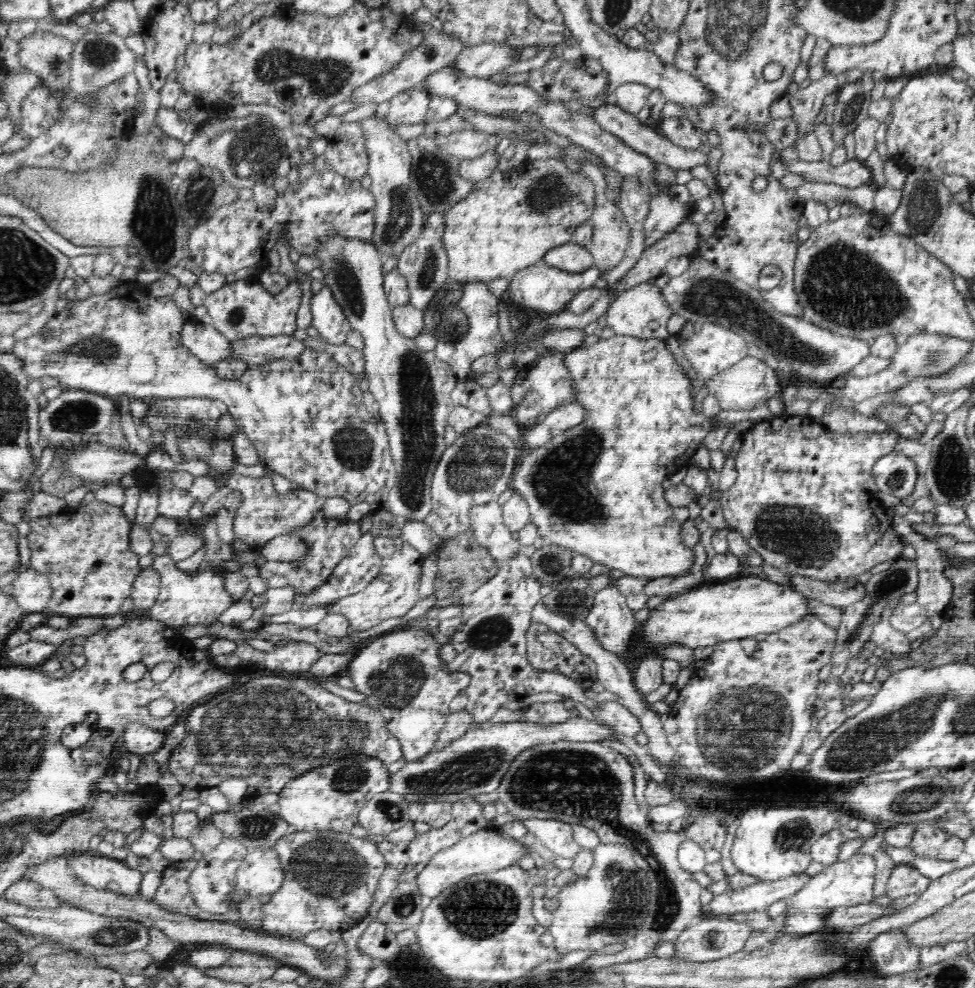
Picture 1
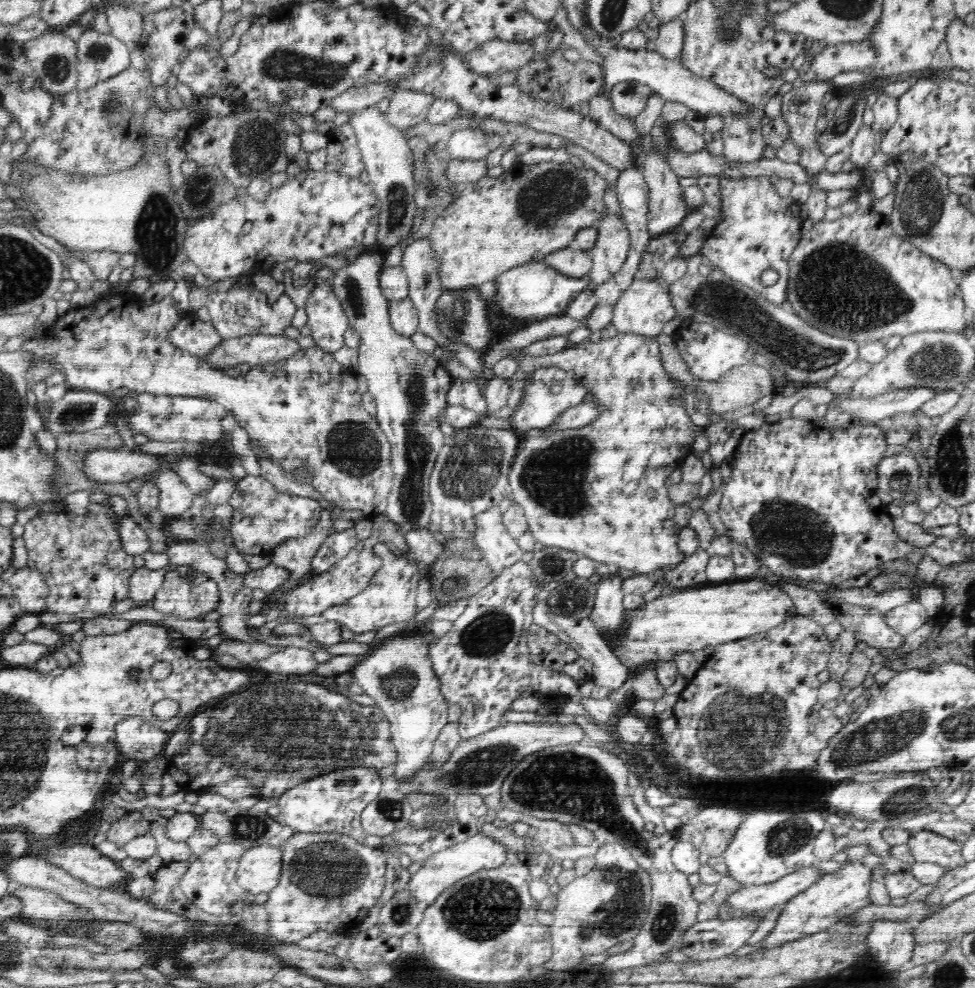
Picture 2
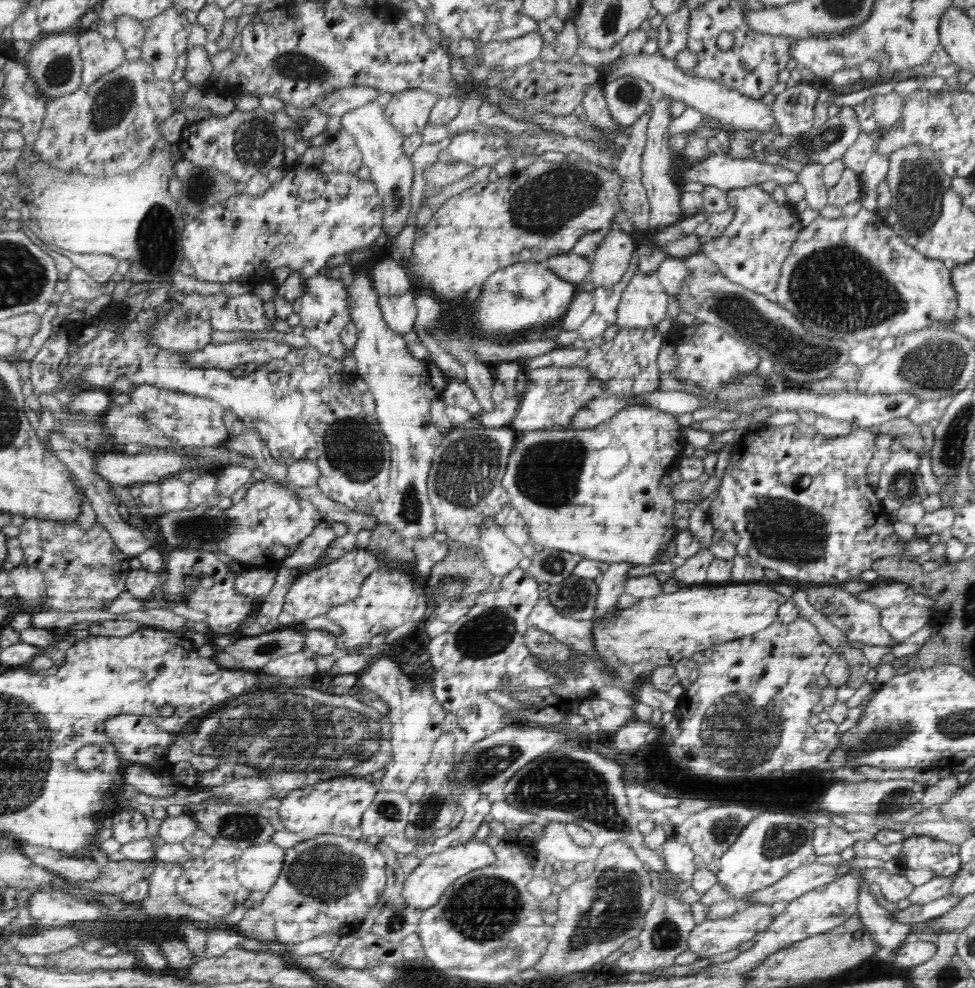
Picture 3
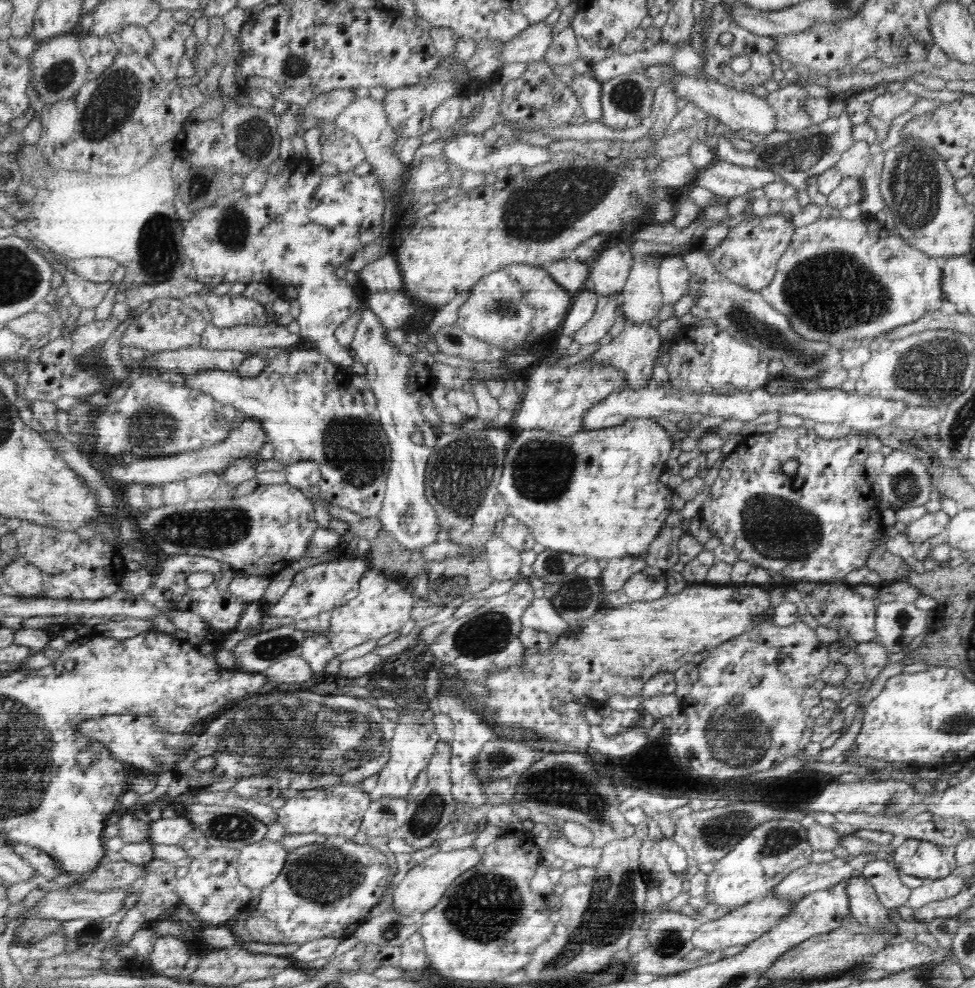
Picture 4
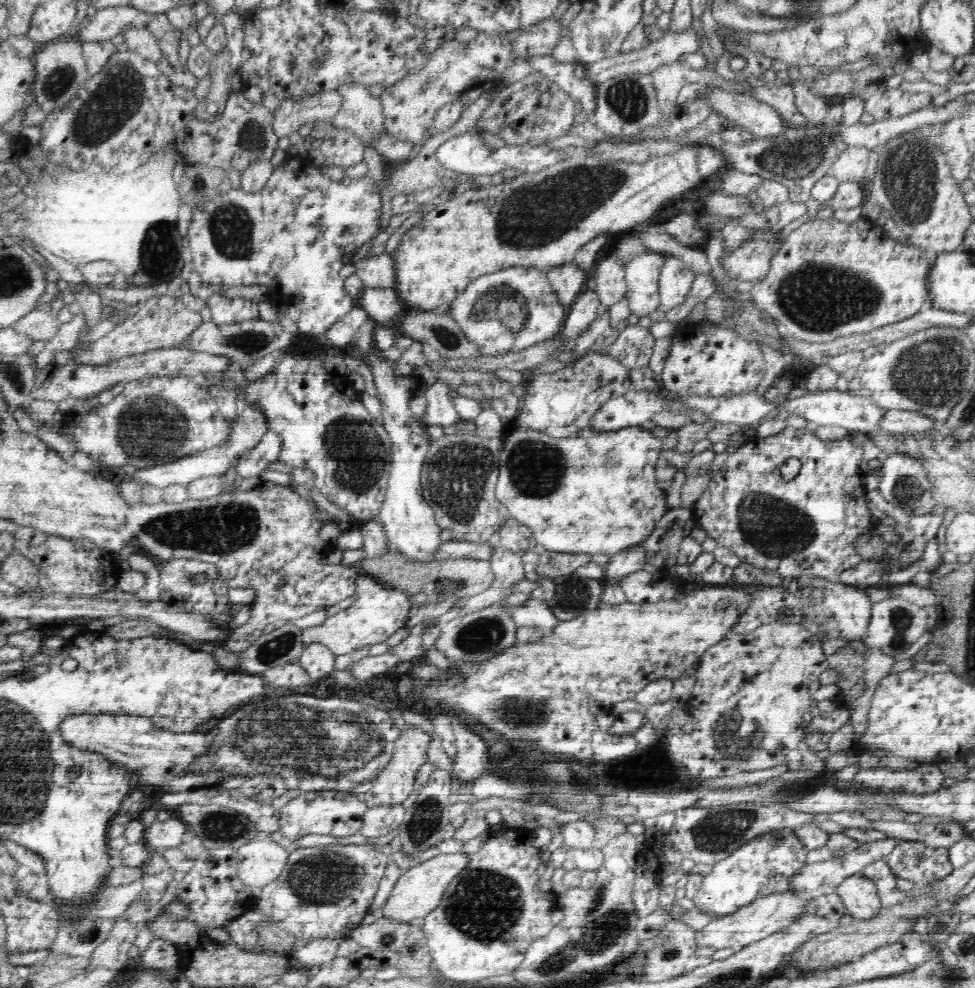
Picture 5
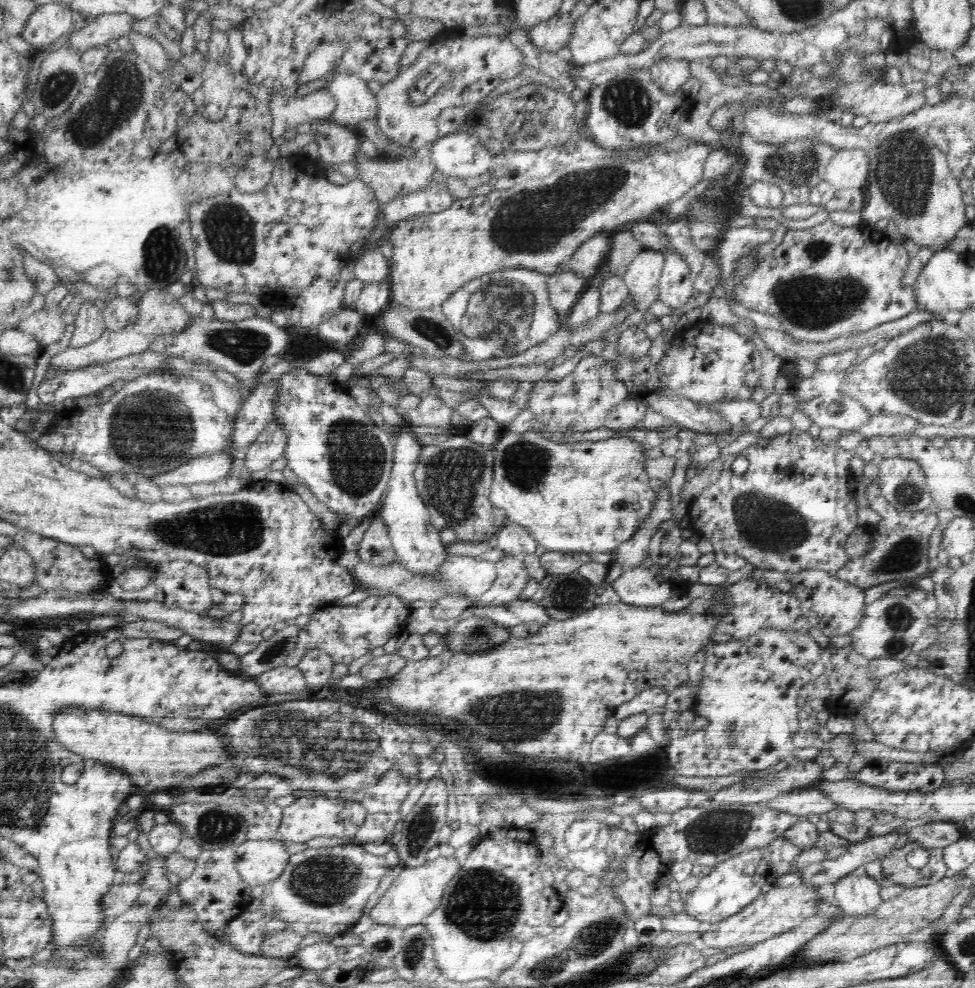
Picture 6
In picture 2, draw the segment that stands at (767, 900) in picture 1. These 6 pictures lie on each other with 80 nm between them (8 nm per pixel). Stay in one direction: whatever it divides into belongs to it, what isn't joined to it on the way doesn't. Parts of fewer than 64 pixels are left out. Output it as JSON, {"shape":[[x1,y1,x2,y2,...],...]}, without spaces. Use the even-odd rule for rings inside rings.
{"shape":[[815,865,800,868,770,884,740,888,727,898,724,905,747,913,767,912,770,909,782,912,792,896,797,896,808,889,819,881,823,874]]}

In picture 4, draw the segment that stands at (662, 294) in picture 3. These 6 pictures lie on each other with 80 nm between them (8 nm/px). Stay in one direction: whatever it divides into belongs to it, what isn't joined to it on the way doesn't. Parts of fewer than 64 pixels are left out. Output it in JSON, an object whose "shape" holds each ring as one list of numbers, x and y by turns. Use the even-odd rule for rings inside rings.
{"shape":[[649,255,637,256,632,261,618,310,627,324,647,323,664,305,659,285,660,262,661,258]]}

